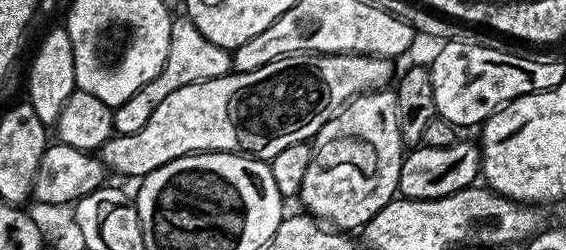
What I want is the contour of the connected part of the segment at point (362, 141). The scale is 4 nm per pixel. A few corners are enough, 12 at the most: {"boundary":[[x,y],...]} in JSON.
{"boundary":[[391,88],[317,131],[298,198],[359,230],[397,196],[406,146]]}

